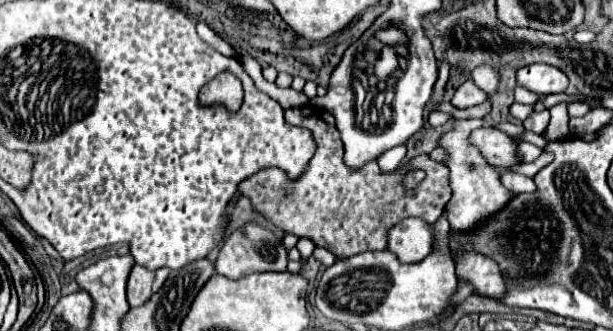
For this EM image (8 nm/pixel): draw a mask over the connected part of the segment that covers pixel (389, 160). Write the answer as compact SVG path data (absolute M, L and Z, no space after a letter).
M405 145L393 147L393 149L389 149L389 153L383 153L383 155L377 159L381 173L391 173L391 171L395 171L395 169L399 167L401 159L405 157L405 153L407 153L407 147L405 147Z

